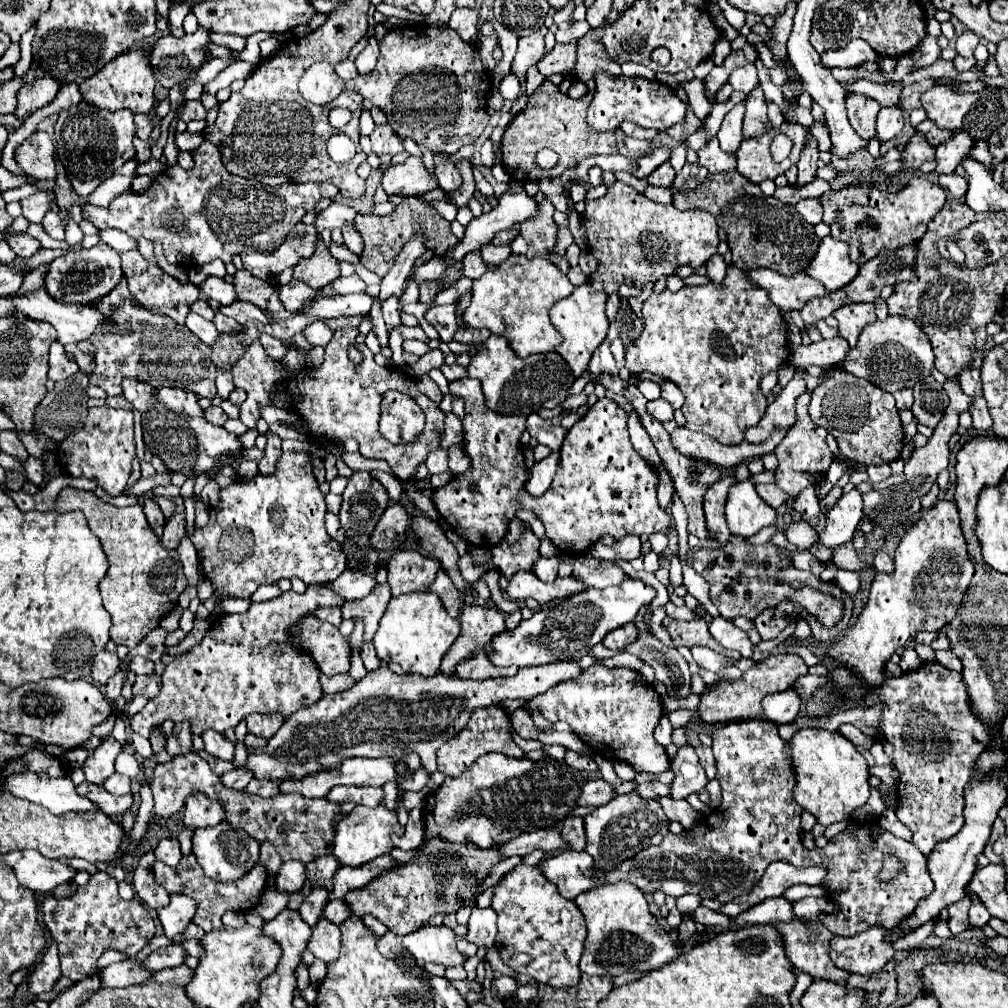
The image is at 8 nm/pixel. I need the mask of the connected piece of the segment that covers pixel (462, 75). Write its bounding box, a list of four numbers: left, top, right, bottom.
[300,24,490,154]

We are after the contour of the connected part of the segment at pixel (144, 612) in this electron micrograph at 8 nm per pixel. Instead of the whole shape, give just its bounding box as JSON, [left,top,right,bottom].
[54,488,188,648]

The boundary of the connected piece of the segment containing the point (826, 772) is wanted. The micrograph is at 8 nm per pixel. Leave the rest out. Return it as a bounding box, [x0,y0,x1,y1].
[788,728,870,826]

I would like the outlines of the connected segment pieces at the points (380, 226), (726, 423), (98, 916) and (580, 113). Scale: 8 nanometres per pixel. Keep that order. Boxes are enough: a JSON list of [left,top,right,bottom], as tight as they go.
[[354,198,458,276],[626,266,790,446],[42,872,154,982],[500,77,618,182]]

